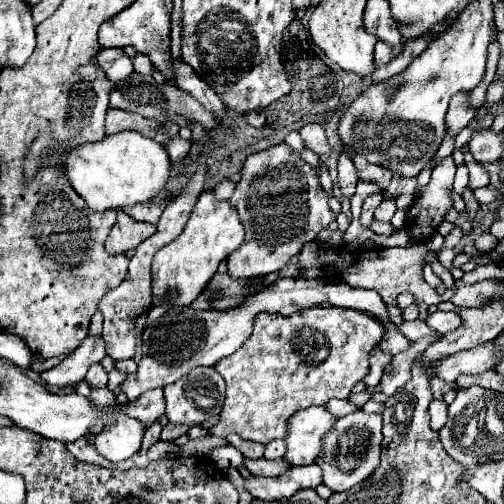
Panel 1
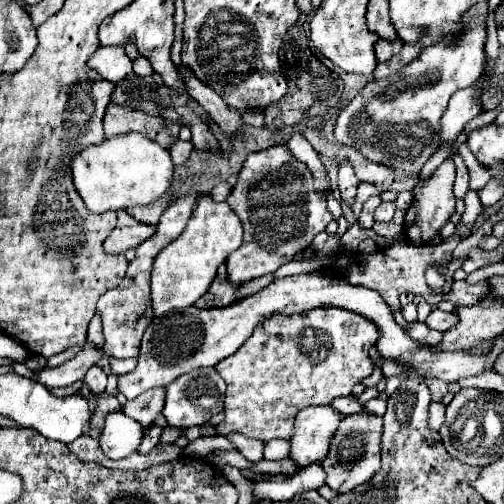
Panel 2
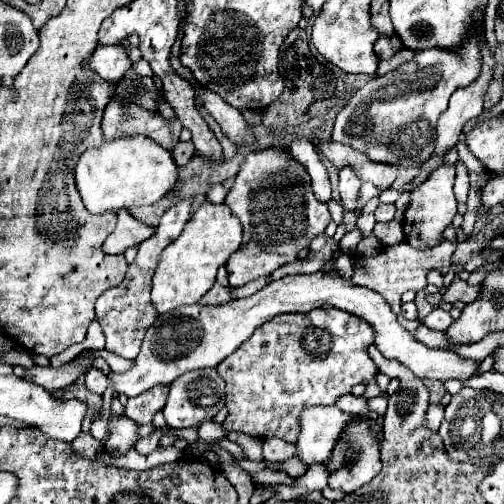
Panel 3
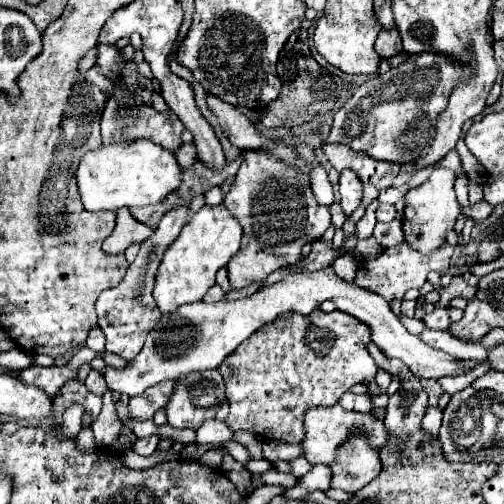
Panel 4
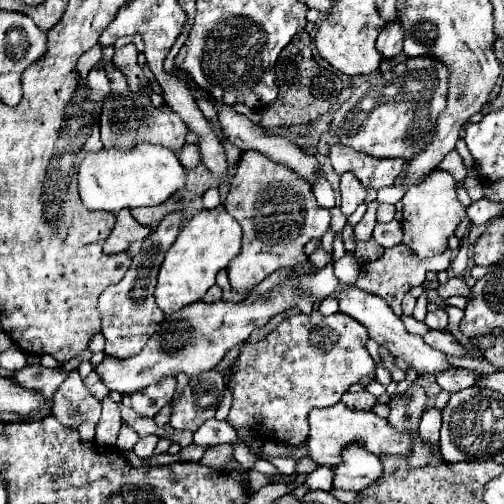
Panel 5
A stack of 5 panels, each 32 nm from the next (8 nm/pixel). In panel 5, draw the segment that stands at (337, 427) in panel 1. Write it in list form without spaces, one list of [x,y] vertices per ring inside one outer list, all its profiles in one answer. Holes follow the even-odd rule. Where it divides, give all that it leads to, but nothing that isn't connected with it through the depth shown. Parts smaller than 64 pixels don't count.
[[[348,444],[342,452],[342,462],[334,466],[334,488],[362,490],[382,476],[382,462],[364,446]]]

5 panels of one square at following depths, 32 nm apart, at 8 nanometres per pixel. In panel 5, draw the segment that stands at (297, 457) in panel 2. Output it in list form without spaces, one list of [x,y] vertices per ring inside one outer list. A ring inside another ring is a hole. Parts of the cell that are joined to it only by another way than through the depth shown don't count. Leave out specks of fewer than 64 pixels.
[[[342,402],[328,406],[328,408],[314,408],[308,414],[308,426],[310,426],[310,432],[306,438],[306,448],[308,448],[310,460],[316,464],[326,464],[326,466],[340,464],[342,462],[340,452],[350,442],[364,444],[376,456],[382,456],[382,454],[408,456],[408,452],[412,448],[412,434],[410,432],[398,432],[384,418],[376,416],[372,410],[370,412],[350,410]]]

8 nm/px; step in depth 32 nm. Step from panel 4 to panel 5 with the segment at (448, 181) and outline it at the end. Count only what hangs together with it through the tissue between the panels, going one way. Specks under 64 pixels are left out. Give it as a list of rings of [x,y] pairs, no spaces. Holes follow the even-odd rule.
[[[436,168],[422,184],[412,186],[404,198],[404,220],[402,220],[402,230],[404,230],[404,244],[416,252],[418,256],[434,256],[448,248],[448,236],[454,234],[458,222],[466,216],[464,206],[456,198],[456,180],[448,170]]]

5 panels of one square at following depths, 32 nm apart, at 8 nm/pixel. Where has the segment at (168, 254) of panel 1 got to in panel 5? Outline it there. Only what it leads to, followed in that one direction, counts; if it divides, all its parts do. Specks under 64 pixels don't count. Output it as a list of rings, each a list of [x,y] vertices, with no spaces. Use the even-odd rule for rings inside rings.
[[[224,206],[212,208],[212,210],[204,208],[204,210],[200,210],[198,214],[194,214],[192,220],[180,230],[176,242],[170,246],[170,250],[166,252],[166,258],[164,258],[162,266],[160,266],[158,284],[156,284],[156,290],[154,290],[154,298],[156,298],[158,308],[160,308],[166,316],[170,316],[170,314],[174,314],[176,310],[180,310],[182,306],[202,300],[202,296],[206,294],[206,290],[216,284],[216,274],[218,274],[218,270],[226,268],[228,262],[240,252],[240,240],[242,240],[242,228],[240,228],[240,224],[226,212]]]

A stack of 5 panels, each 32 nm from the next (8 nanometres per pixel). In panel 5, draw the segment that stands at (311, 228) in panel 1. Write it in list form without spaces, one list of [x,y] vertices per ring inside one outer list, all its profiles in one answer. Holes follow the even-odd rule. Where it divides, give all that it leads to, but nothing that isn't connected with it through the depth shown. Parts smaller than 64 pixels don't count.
[[[244,152],[224,208],[244,230],[242,250],[228,264],[232,290],[250,290],[282,268],[294,268],[296,274],[314,272],[314,268],[308,266],[304,246],[314,238],[320,240],[330,228],[330,210],[318,206],[312,186],[292,168],[270,160],[262,152]]]

